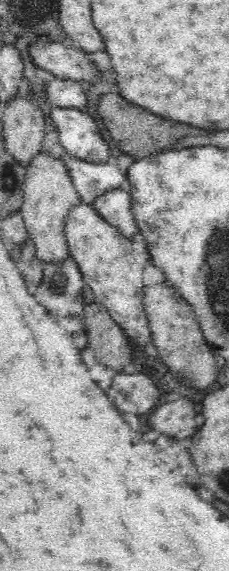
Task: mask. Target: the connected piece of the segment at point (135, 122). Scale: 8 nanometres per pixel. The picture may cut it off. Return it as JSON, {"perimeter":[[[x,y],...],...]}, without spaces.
{"perimeter":[[[111,91],[108,94],[101,94],[96,101],[96,114],[99,116],[99,124],[104,130],[109,130],[111,136],[110,144],[116,151],[126,153],[134,161],[159,152],[167,146],[173,144],[185,136],[199,136],[205,134],[203,130],[197,128],[187,128],[187,124],[175,124],[171,120],[159,120],[159,116],[137,108],[137,105],[128,103],[118,92]]]}

